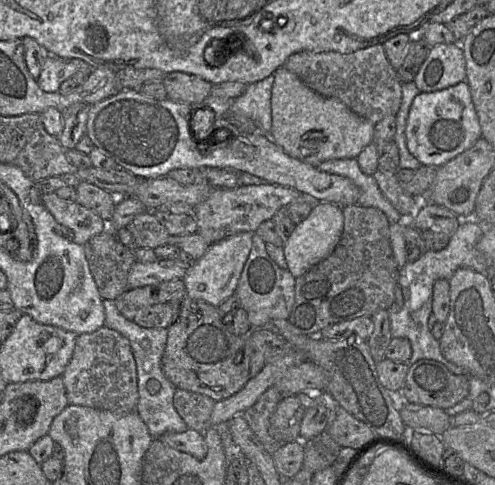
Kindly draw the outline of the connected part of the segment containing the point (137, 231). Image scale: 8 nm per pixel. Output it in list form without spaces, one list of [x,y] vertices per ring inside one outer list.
[[[152,211],[137,215],[126,228],[133,236],[134,248],[155,249],[168,243],[171,236]]]

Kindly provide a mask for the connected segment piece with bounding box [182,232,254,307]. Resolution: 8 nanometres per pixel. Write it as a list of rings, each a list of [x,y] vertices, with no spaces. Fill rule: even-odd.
[[[240,232],[212,243],[200,259],[191,261],[182,278],[186,295],[193,299],[201,299],[216,307],[230,296],[235,295],[239,278],[252,248],[253,234],[252,232]]]

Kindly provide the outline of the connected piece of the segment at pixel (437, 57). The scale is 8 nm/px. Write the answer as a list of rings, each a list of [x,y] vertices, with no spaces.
[[[454,42],[430,47],[413,81],[420,92],[433,92],[454,86],[465,79],[464,54],[459,42]]]

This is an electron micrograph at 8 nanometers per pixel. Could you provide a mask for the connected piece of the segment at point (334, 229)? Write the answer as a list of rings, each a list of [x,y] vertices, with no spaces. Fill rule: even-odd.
[[[320,202],[314,206],[310,215],[303,222],[296,225],[285,243],[284,254],[288,264],[287,269],[290,273],[298,278],[328,257],[341,238],[343,225],[344,216],[341,206],[330,202]]]

